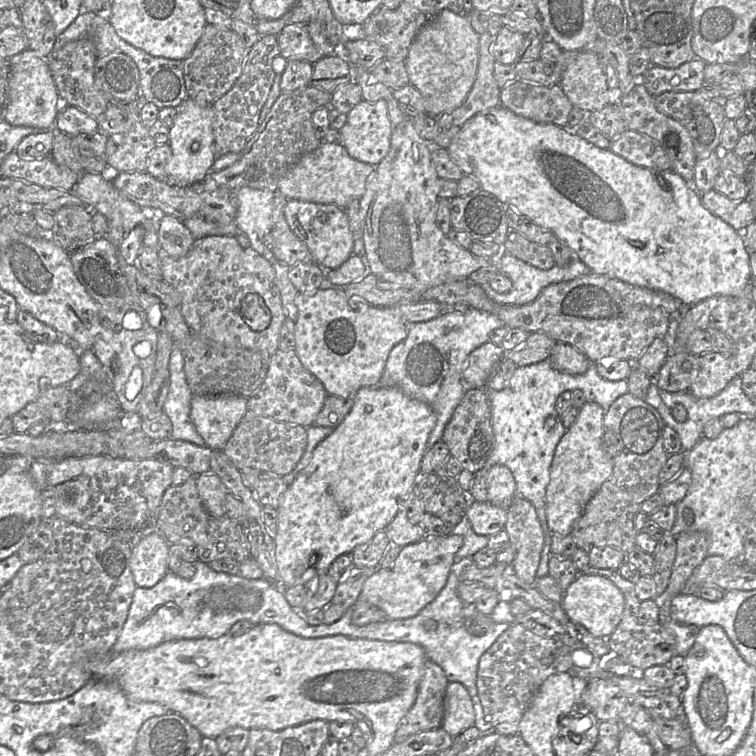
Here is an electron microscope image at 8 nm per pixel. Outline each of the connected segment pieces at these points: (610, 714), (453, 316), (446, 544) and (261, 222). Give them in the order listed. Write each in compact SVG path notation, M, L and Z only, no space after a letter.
M633 670L630 675L589 680L579 692L579 704L590 710L599 721L618 722L621 712L629 704L642 706L652 719L674 719L682 716L681 698L671 694L669 689L661 689L648 683L642 678L643 671Z
M470 308L467 313L446 310L432 320L409 324L406 339L395 345L391 350L380 381L377 385L369 387L397 388L410 398L431 406L436 415L436 424L427 442L427 449L430 449L437 442L441 441L446 425L467 390L462 373L468 356L473 350L489 341L489 333L492 330L504 325L504 322L497 316L476 308Z
M461 535L434 536L402 547L391 568L376 568L365 581L357 600L363 600L381 609L387 620L416 616L431 603L445 586L454 557L463 544Z
M244 186L235 195L237 213L235 223L239 232L244 233L250 240L250 247L268 261L275 261L274 255L263 243L266 234L272 231L272 211L275 192L269 190L254 189Z

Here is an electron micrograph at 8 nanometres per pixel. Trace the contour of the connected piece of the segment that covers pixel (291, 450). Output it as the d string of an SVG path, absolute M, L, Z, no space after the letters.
M248 410L234 429L222 452L238 470L250 467L283 477L296 467L306 446L307 431L305 427L299 424L275 421Z

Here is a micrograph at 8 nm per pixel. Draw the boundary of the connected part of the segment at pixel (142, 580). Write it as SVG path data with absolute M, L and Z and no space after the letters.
M156 531L143 536L131 549L130 569L134 583L151 588L168 572L170 544Z

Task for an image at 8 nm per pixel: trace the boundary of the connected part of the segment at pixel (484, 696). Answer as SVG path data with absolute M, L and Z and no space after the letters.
M512 624L481 656L477 673L477 690L485 719L492 724L494 732L502 735L519 734L519 723L533 696L551 675L568 672L570 657L568 646L553 638L538 636L520 624Z

